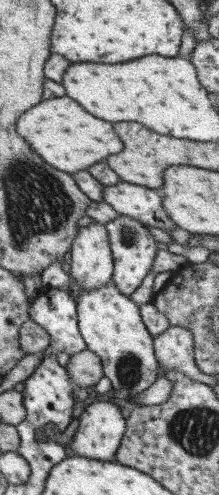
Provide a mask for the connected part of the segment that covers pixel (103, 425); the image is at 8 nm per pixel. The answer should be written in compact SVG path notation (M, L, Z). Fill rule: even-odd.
M110 402L88 404L77 418L78 427L67 450L84 458L112 458L125 431L125 418Z

